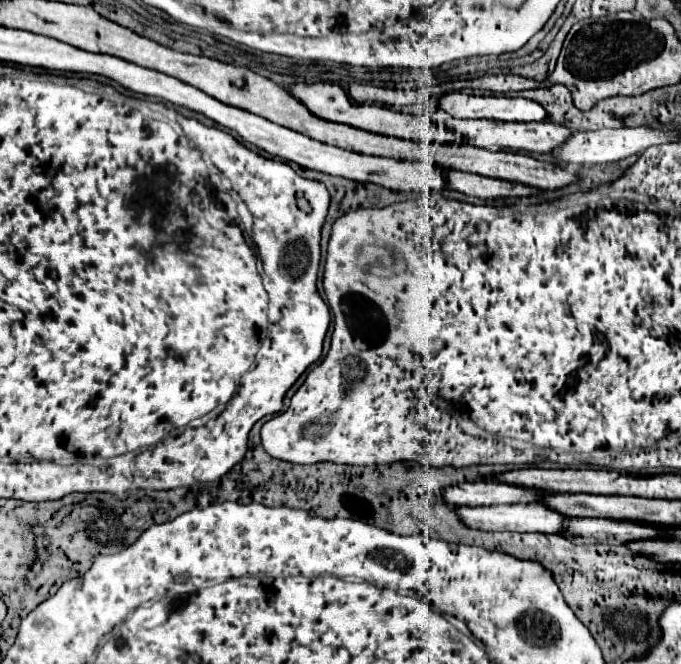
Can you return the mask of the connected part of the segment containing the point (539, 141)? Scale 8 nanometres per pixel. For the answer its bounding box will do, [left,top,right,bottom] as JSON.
[438,117,570,153]

